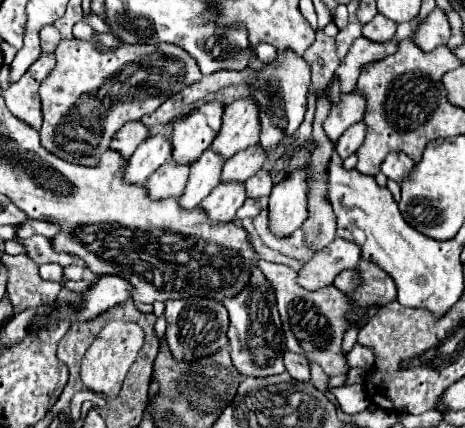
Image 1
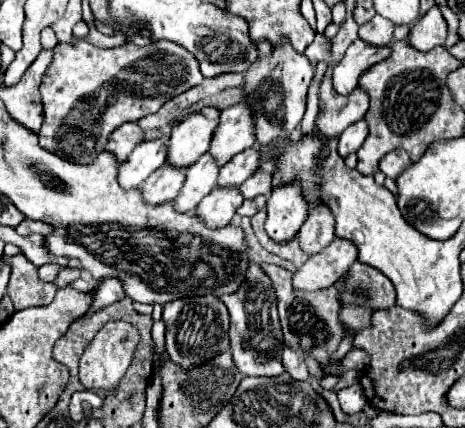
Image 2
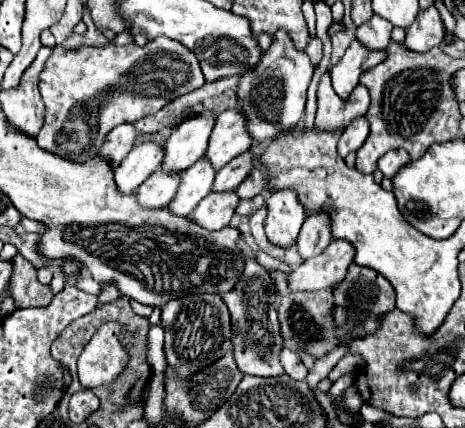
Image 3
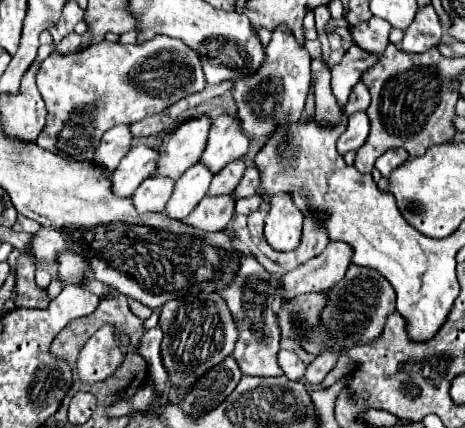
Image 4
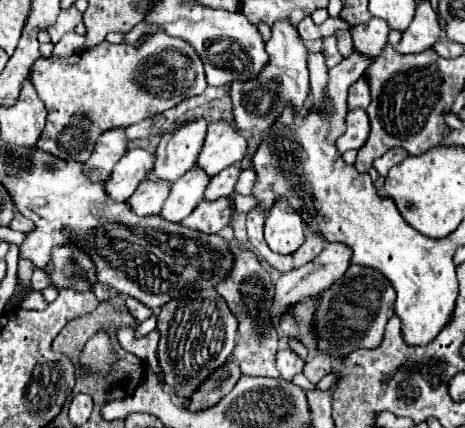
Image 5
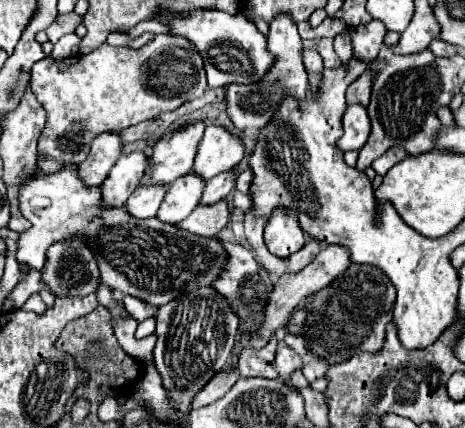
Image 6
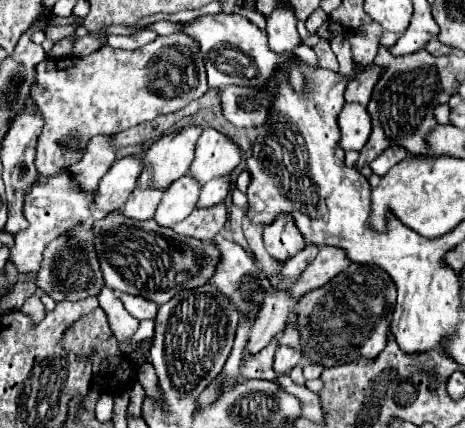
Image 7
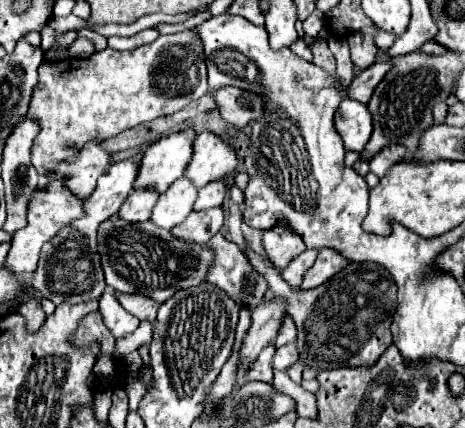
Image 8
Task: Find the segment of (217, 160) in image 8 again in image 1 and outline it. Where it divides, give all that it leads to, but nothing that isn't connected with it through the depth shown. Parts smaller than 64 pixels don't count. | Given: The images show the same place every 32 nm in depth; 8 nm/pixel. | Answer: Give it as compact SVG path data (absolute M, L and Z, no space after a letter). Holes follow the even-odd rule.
M246 96L224 108L222 126L210 150L216 152L226 162L236 152L258 144L258 134L260 128L258 128L256 102L252 100L252 96Z

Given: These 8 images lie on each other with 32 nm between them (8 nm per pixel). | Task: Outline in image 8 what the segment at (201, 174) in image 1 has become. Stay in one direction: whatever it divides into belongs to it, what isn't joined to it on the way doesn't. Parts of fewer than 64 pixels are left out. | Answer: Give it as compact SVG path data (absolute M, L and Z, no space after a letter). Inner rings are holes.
M178 178L164 194L160 194L160 198L152 210L150 222L154 222L158 228L172 230L192 212L192 204L194 204L196 196L198 196L198 190L192 188L192 184L188 184L188 180Z

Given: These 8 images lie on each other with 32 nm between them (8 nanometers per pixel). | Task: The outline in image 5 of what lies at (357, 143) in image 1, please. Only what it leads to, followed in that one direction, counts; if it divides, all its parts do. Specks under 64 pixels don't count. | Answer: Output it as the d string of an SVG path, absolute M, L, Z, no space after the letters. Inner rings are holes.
M352 108L346 114L346 132L338 138L336 146L340 152L358 150L370 134L370 122L364 108Z

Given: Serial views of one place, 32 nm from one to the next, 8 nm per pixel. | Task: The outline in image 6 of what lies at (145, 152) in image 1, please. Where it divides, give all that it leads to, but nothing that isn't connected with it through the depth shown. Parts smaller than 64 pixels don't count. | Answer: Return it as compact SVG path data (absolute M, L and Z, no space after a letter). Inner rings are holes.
M132 152L128 156L120 156L120 160L112 166L110 174L100 184L102 208L124 206L128 196L136 190L146 166L148 166L148 158L142 152Z

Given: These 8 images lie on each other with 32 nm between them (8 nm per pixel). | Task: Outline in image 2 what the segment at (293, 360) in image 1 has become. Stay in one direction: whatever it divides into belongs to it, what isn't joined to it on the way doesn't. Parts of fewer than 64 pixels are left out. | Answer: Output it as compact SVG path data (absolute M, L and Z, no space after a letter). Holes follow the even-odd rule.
M284 348L282 352L282 364L284 364L284 370L294 378L294 380L308 380L308 368L306 368L306 362L304 358L290 350L290 348Z

